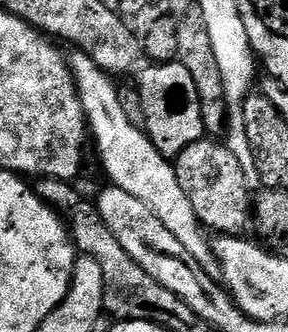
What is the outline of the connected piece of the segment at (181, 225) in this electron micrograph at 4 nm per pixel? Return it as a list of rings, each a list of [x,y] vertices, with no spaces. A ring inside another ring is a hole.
[[[74,49],[69,52],[68,62],[74,81],[78,84],[78,96],[82,102],[82,111],[86,114],[88,135],[92,140],[92,147],[98,150],[98,159],[102,162],[107,177],[110,178],[107,180],[113,186],[124,189],[124,193],[132,193],[132,197],[136,197],[142,204],[148,205],[148,209],[152,209],[152,213],[156,213],[156,217],[160,217],[161,223],[171,231],[172,237],[176,237],[176,241],[180,241],[180,245],[188,249],[190,259],[207,276],[217,276],[219,270],[211,240],[202,236],[204,228],[192,209],[192,201],[188,201],[184,189],[180,189],[173,162],[158,152],[145,130],[129,123],[119,104],[115,80],[95,65],[92,56]]]

